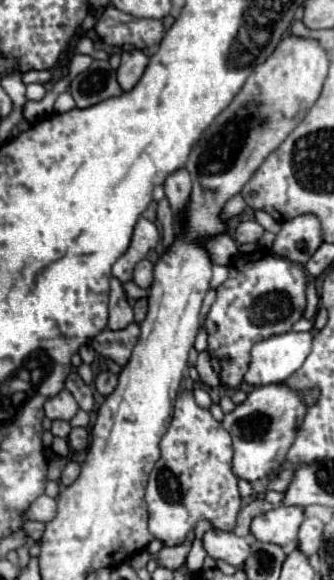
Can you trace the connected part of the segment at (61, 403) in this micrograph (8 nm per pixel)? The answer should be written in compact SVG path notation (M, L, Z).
M60 390L56 396L48 398L44 404L44 412L50 420L72 420L72 416L78 412L78 404L74 396L68 390Z

